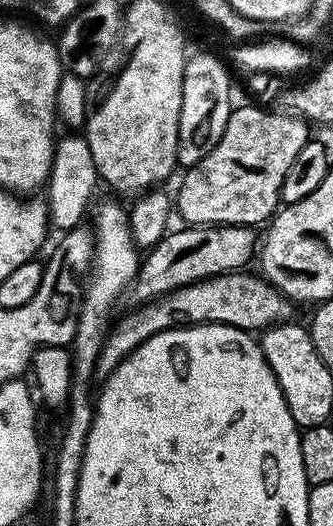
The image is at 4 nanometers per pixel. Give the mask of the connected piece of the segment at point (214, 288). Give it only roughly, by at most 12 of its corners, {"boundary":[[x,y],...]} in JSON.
{"boundary":[[261,274],[201,279],[130,309],[107,331],[93,382],[172,327],[261,333],[295,304]]}

